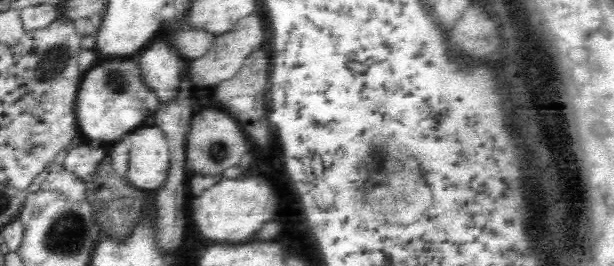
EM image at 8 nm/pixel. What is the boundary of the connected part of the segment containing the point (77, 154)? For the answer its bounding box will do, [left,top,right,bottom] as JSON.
[61,143,104,181]

